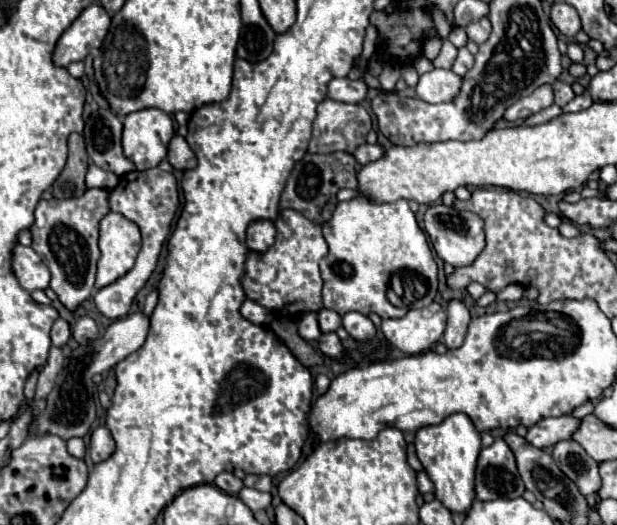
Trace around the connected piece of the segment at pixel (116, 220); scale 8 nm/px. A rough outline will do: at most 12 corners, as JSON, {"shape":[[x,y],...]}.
{"shape":[[120,213],[100,221],[94,291],[126,275],[140,231]]}

